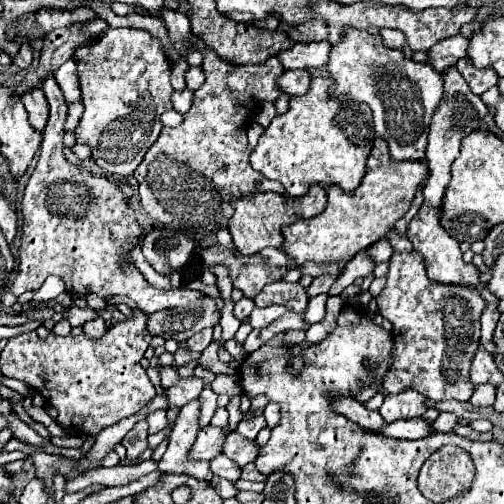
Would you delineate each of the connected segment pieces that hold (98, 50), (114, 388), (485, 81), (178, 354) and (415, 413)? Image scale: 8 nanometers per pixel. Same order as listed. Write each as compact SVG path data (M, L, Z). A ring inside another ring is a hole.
M129 27L109 28L97 41L91 41L75 51L77 73L81 83L81 97L83 97L83 117L79 127L75 129L77 143L87 143L93 149L95 163L111 175L131 175L139 163L143 161L149 147L157 141L163 125L159 121L161 113L173 109L171 93L173 87L169 83L171 63L163 53L157 38L142 29Z
M133 309L131 315L133 317L127 317L125 321L119 321L115 327L111 327L101 339L89 339L83 333L77 337L57 337L51 333L47 339L39 339L35 331L11 337L1 353L1 373L27 383L37 393L45 393L45 401L58 411L55 422L59 427L75 429L81 435L97 435L105 427L135 415L155 397L153 383L149 381L145 369L139 369L139 361L143 359L151 341L151 333L147 333L149 315L141 309Z
M463 57L457 61L457 69L459 73L465 77L465 81L469 83L471 91L475 95L485 93L489 87L493 87L499 81L499 75L493 69L477 69L469 57Z
M177 350L174 353L174 361L176 366L181 366L191 360L199 360L201 353L196 351Z
M405 389L397 395L387 395L379 413L385 421L397 421L397 419L411 419L421 417L427 411L427 397L421 393L415 393L415 389Z

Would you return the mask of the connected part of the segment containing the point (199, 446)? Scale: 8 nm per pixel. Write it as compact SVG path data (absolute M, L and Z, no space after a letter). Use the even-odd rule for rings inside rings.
M207 425L207 427L203 427L203 429L199 431L199 437L197 437L195 445L191 447L189 457L193 457L193 459L203 459L203 461L211 461L215 455L221 453L223 441L225 441L223 429Z

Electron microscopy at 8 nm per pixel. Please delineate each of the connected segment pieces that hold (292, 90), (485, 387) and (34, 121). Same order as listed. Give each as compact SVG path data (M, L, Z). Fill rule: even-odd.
M307 69L285 71L283 77L279 77L279 87L289 95L303 95L311 87L311 73Z
M483 383L473 391L469 403L477 405L477 407L483 407L483 405L491 405L489 399L495 399L495 387L491 383Z
M31 89L31 93L23 93L21 101L23 101L23 105L29 113L29 123L37 131L43 131L43 127L47 123L47 117L49 117L49 105L47 105L47 99L43 97L43 91Z

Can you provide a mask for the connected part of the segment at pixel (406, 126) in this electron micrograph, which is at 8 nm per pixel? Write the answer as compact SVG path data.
M347 27L343 41L331 49L327 69L335 81L331 87L333 97L339 97L341 87L347 87L345 93L349 93L353 101L367 103L371 107L373 129L389 143L391 159L425 159L427 129L443 97L443 79L433 65L415 63L407 59L403 51L385 47L381 35Z

